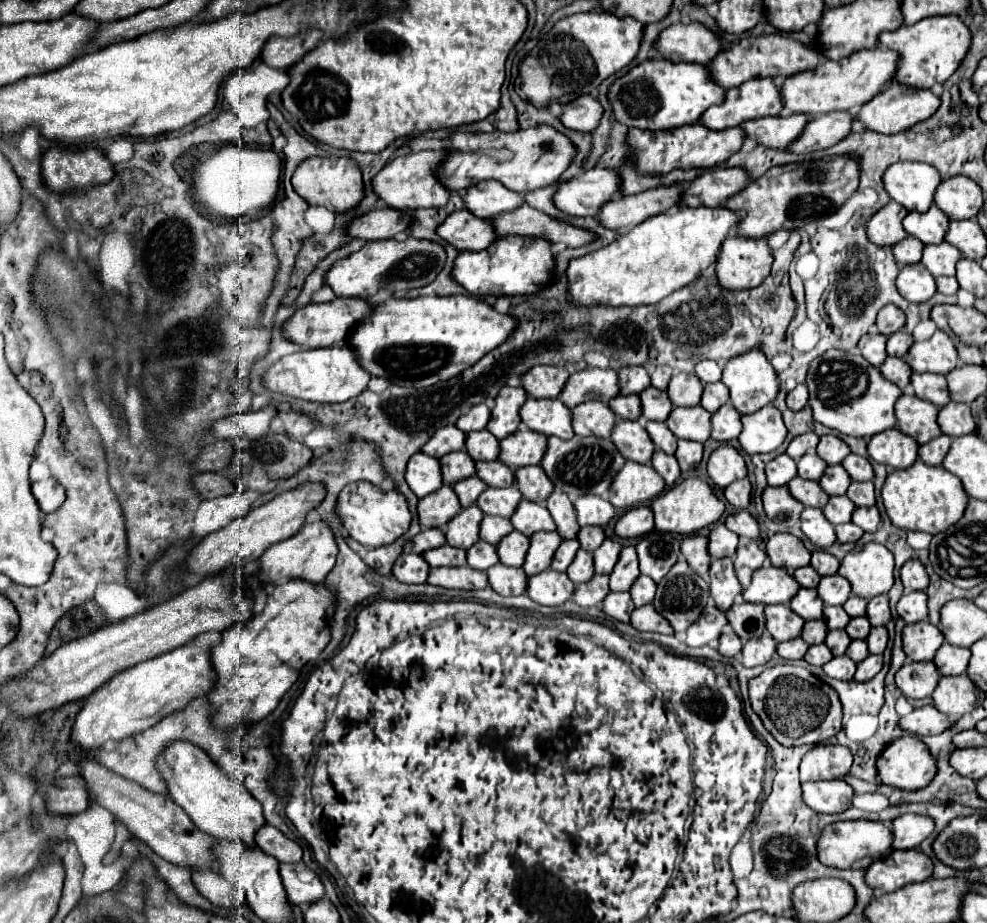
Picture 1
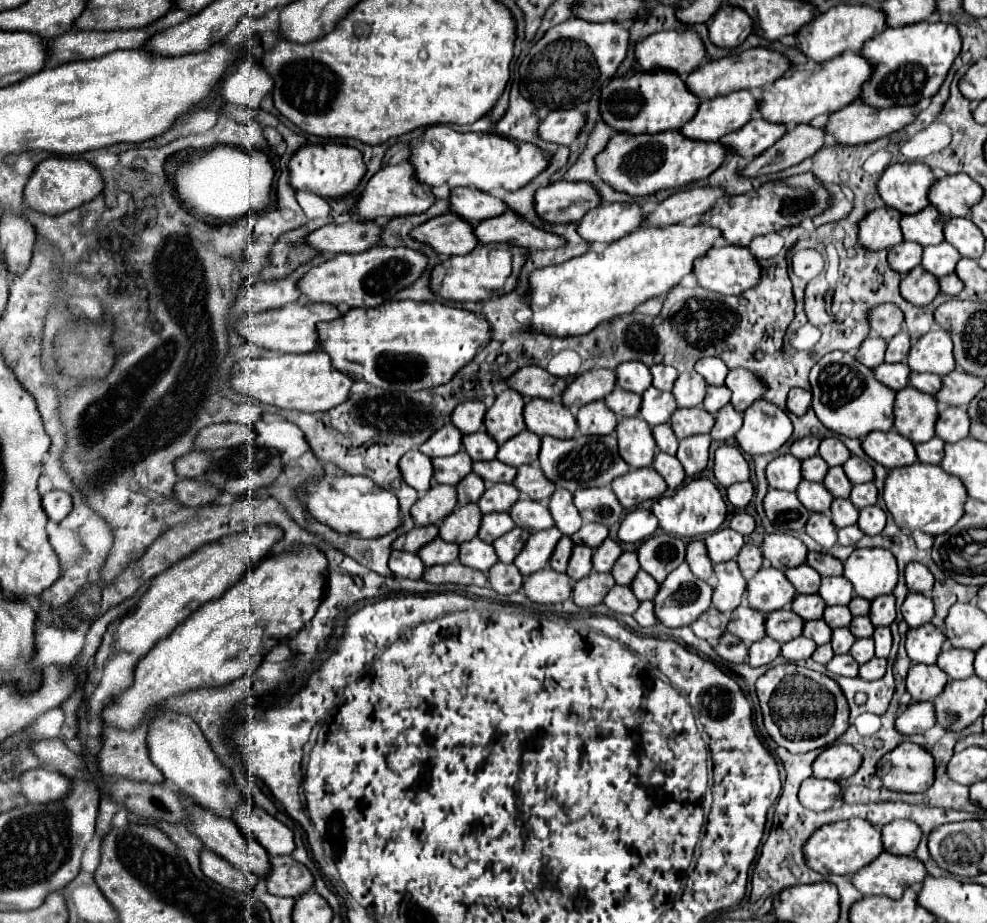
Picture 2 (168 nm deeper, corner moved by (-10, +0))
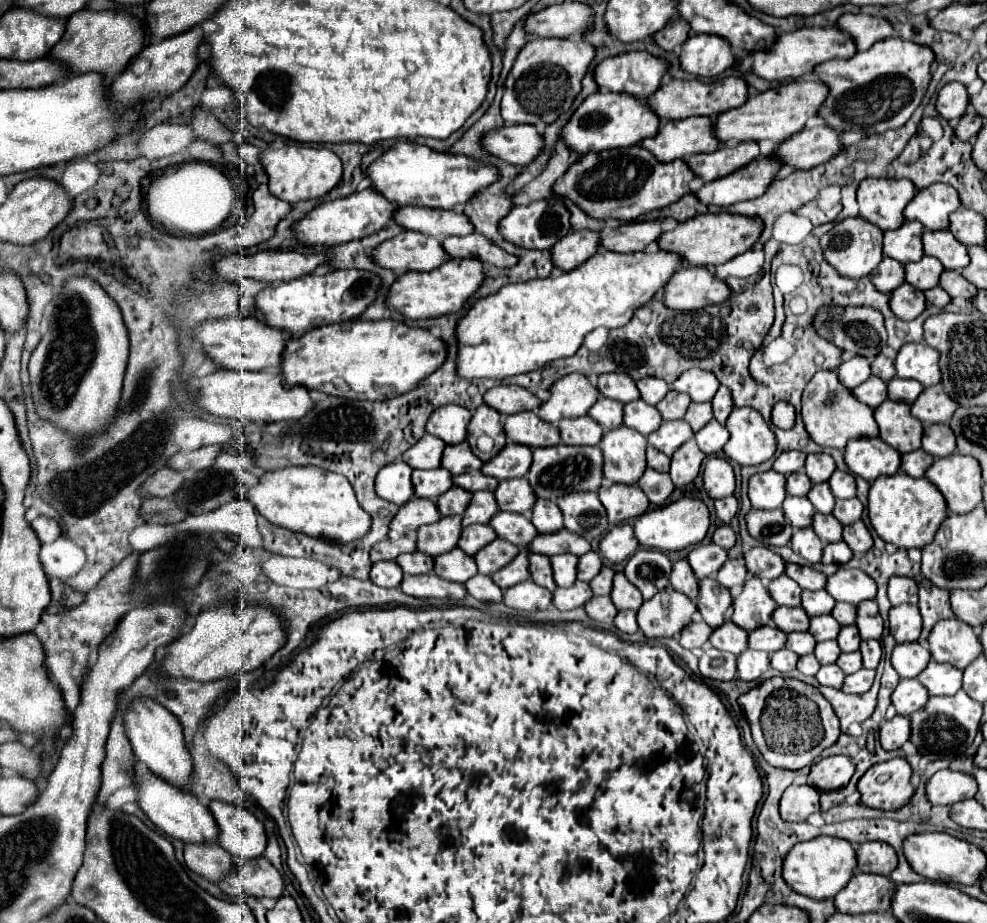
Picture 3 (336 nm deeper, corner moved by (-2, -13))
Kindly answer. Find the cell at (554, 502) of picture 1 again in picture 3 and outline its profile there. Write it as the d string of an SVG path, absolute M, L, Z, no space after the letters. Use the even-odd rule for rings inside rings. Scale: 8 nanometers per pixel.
M537 499L533 505L531 523L535 523L535 529L539 533L555 533L563 529L563 517L559 515L559 507L551 499Z

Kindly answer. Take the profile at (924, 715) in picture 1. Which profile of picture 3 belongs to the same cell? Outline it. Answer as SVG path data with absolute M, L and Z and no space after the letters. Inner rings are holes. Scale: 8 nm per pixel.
M895 715L893 719L885 721L879 729L879 743L885 751L895 751L899 749L911 735L911 727L909 727L909 717L903 715Z

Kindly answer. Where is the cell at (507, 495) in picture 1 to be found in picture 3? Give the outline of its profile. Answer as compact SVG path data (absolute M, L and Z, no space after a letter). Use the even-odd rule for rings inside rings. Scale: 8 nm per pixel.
M475 491L471 503L467 505L467 511L463 513L463 525L487 523L495 511L499 511L495 495L491 491Z

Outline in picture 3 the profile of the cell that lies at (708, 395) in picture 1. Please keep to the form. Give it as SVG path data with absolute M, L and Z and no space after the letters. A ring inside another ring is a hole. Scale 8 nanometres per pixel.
M691 403L687 413L685 413L685 421L691 425L693 433L697 433L701 427L705 427L711 421L711 403Z

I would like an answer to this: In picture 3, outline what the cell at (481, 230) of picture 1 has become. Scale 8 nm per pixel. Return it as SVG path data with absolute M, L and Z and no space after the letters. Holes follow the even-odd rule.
M401 231L397 237L379 243L371 257L383 269L401 271L431 271L447 261L437 239L419 235L415 231Z

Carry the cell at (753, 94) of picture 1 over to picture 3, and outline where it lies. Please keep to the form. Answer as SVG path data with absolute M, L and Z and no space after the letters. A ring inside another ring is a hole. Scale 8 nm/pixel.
M699 117L681 119L679 123L661 123L657 135L643 139L639 145L661 163L719 149L719 143L711 139L711 119Z

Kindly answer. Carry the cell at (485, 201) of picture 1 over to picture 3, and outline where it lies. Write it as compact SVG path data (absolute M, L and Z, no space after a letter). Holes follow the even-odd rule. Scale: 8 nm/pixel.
M399 207L393 213L393 223L397 223L399 227L405 227L409 231L419 231L425 233L429 237L449 237L449 235L467 235L471 233L471 223L467 223L467 219L463 219L461 211L427 211L427 207Z

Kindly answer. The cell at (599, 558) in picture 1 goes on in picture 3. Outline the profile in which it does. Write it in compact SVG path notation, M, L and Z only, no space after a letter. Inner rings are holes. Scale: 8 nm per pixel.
M593 551L585 553L579 557L579 563L577 563L577 579L579 581L591 581L599 571L601 571L603 563L601 563L601 557Z

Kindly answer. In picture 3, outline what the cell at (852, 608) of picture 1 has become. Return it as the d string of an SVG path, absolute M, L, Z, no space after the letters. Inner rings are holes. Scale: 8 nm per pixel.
M837 603L831 611L831 615L837 619L839 625L853 625L855 623L855 605L849 603Z

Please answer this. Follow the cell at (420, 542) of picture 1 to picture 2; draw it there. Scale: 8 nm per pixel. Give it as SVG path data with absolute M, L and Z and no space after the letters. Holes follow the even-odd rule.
M419 526L419 528L413 528L411 532L407 532L405 536L399 536L393 542L393 550L419 552L419 548L423 548L427 542L435 540L437 536L439 536L439 528L437 526Z

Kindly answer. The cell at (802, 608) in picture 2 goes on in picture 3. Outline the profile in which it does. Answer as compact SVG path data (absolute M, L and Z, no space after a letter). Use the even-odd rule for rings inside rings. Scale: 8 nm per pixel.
M777 607L771 619L773 619L773 625L783 633L809 629L809 617L801 607Z

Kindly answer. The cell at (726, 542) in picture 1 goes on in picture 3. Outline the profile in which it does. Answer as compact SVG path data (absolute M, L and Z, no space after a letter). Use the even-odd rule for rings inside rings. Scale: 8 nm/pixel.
M709 543L709 545L701 545L701 547L695 547L689 555L687 555L687 561L691 565L691 569L695 571L695 575L699 579L703 577L713 577L719 567L727 561L727 551L721 549L719 545L715 543Z

